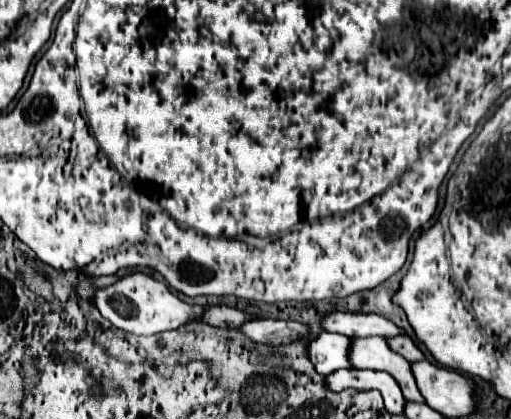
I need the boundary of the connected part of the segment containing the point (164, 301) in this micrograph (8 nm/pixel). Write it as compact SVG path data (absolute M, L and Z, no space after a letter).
M134 273L134 275L120 279L118 283L110 285L110 287L96 289L94 303L100 309L102 317L112 321L112 325L116 325L118 329L124 329L128 333L134 333L134 335L154 335L154 333L162 333L162 331L172 331L172 329L184 327L188 323L200 321L204 315L202 305L188 305L188 303L180 301L164 283L152 279L144 273Z

